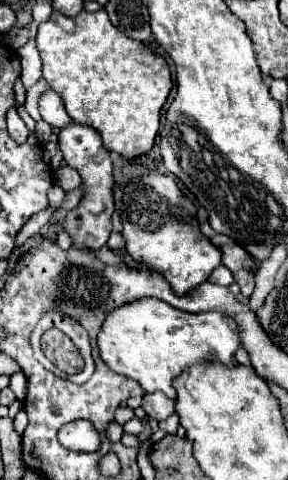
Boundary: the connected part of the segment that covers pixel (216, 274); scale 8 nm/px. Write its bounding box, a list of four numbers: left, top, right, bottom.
[209,264,233,286]

